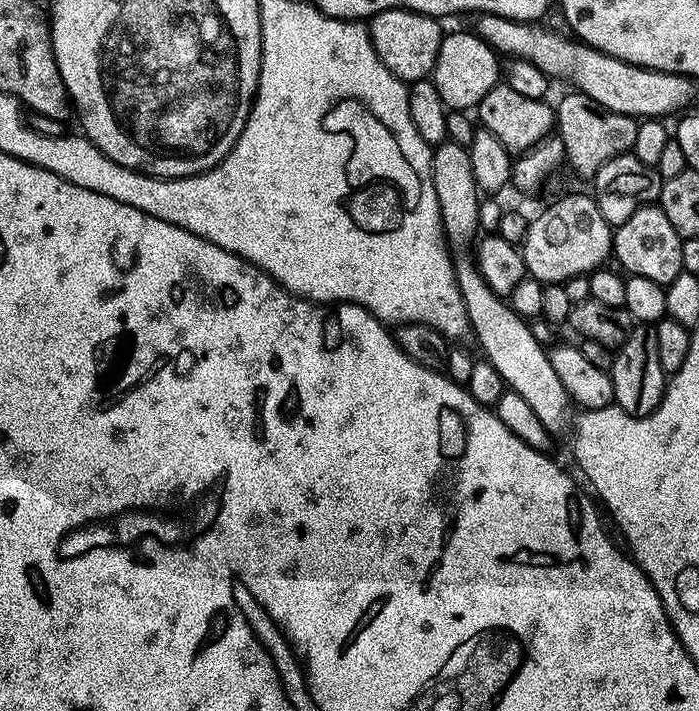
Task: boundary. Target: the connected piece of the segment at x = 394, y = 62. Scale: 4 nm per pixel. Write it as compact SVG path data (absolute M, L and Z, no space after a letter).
M405 8L382 10L367 21L368 37L374 46L374 54L405 84L411 85L416 80L429 79L434 70L434 62L438 58L438 46L444 41L445 29L440 29L441 21L434 16L421 12L411 12Z

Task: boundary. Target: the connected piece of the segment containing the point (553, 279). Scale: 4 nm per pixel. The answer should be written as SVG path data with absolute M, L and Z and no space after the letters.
M564 196L556 200L540 217L529 219L522 253L527 275L542 285L564 284L575 276L588 276L613 255L614 228L602 218L595 199L588 196Z

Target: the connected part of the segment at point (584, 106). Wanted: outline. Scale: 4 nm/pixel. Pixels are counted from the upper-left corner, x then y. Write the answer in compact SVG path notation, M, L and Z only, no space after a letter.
M572 90L569 96L562 97L560 105L557 103L554 111L556 113L556 128L564 143L567 167L572 167L580 176L595 177L596 172L602 170L602 166L606 166L606 162L610 162L610 158L618 158L624 152L631 152L634 146L634 137L638 135L637 117L606 110L595 104L585 92L579 90Z

